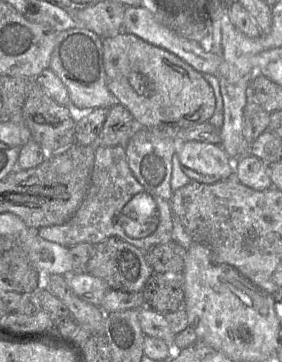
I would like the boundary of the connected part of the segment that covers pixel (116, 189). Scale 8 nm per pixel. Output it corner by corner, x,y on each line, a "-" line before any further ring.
95,145
95,159
86,196
75,214
60,225
46,226
37,230
38,235
65,247
78,243
97,245
111,237
120,238
143,251
172,240
172,208
169,200
158,196
141,185
134,177
127,161
125,146

